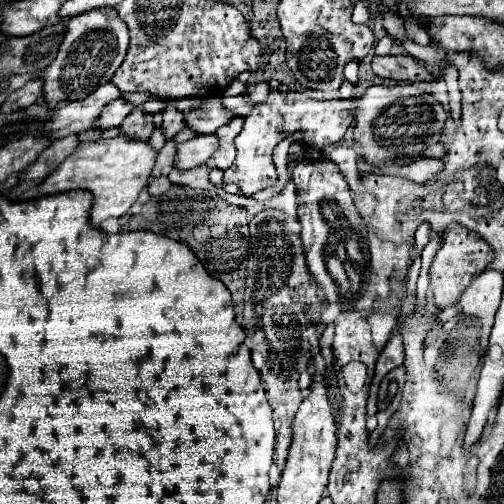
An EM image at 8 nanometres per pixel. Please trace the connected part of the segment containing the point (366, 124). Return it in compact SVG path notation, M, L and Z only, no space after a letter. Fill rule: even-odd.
M370 86L362 98L356 100L312 100L282 96L276 90L270 92L266 102L254 104L244 120L244 130L236 138L238 156L234 164L224 170L222 182L236 184L244 194L254 194L276 184L276 168L272 162L274 148L282 142L282 136L304 132L302 142L322 150L324 144L336 144L346 130L354 124L354 146L368 164L392 162L398 154L416 158L426 142L432 140L446 124L448 112L434 100L432 94L420 94L412 98L394 98L386 86Z

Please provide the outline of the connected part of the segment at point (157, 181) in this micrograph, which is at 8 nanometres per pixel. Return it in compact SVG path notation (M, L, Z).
M160 176L160 178L154 178L154 180L148 182L148 192L150 192L150 196L160 196L160 194L164 194L168 188L170 188L170 180L168 180L166 176Z

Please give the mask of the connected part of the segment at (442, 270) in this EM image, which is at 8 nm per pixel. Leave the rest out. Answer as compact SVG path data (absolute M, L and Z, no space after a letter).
M462 226L448 230L444 236L444 242L442 242L442 248L438 250L438 254L430 266L430 288L434 294L434 302L440 308L452 306L462 296L466 286L492 262L492 256L494 256L492 248L482 238L472 234L470 230L466 230Z

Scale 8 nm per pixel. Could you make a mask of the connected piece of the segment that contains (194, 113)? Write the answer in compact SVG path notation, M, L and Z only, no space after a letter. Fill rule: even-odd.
M212 96L198 108L190 108L184 114L184 122L196 134L214 134L220 126L230 122L230 114L222 108L222 96Z

